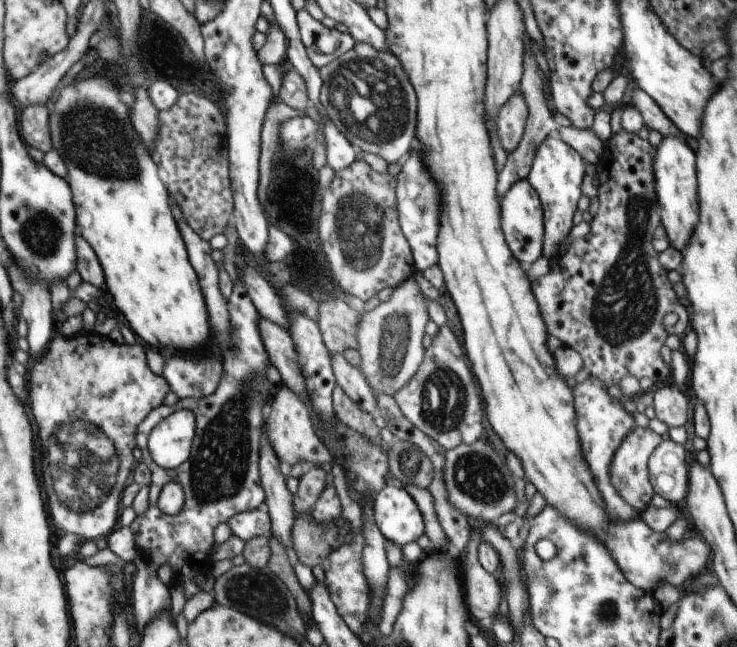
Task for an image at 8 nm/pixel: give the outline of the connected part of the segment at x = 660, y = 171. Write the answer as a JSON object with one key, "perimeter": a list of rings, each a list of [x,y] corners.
{"perimeter":[[[664,137],[660,147],[655,148],[654,176],[656,194],[661,208],[661,224],[669,238],[672,247],[681,253],[689,245],[690,238],[694,234],[694,228],[698,224],[698,182],[696,182],[696,156],[682,137]]]}

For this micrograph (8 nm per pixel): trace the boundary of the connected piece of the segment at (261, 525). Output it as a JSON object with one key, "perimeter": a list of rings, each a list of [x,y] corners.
{"perimeter":[[[259,509],[236,513],[227,523],[231,528],[231,534],[245,542],[259,536],[272,536],[270,517]]]}

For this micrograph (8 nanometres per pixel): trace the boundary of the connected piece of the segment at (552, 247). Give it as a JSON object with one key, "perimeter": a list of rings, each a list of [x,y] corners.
{"perimeter":[[[552,134],[537,148],[529,175],[528,182],[538,193],[543,215],[544,236],[543,256],[550,260],[560,254],[562,242],[571,234],[574,226],[574,212],[577,210],[578,200],[582,196],[582,183],[585,175],[585,160],[568,146],[558,135]]]}

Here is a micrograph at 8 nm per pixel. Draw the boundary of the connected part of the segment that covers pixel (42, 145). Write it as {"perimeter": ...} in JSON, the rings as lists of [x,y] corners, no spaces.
{"perimeter":[[[42,105],[26,106],[20,116],[20,134],[26,140],[26,145],[34,146],[42,152],[52,150],[50,128],[48,128],[49,111]]]}

